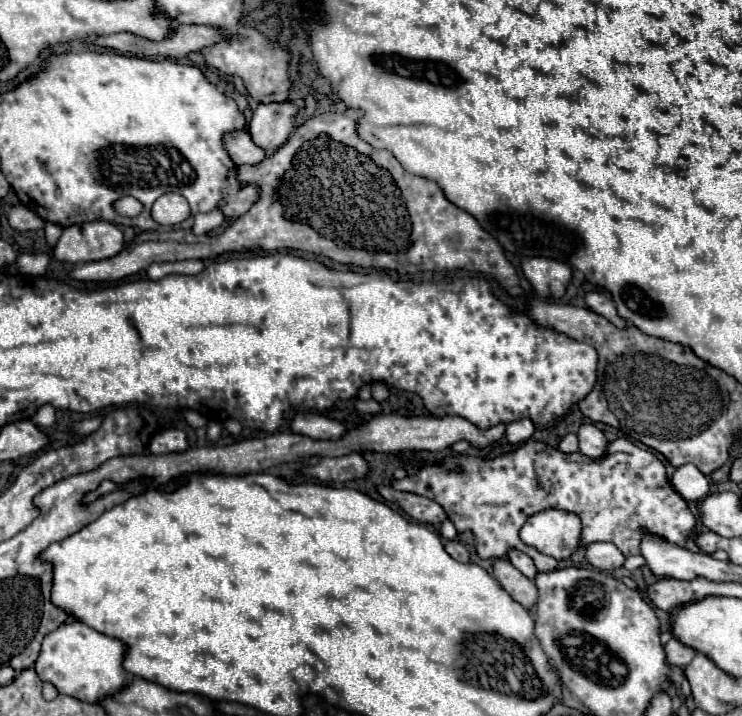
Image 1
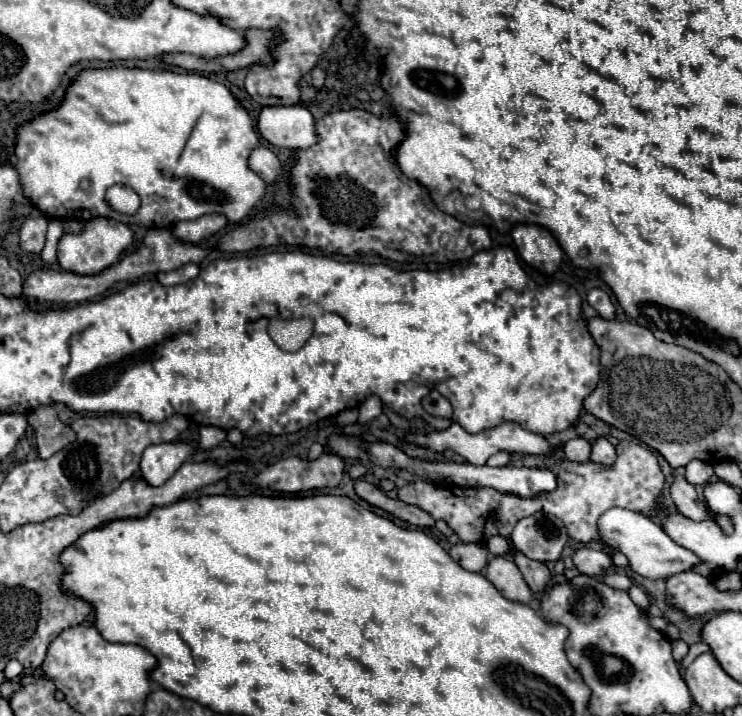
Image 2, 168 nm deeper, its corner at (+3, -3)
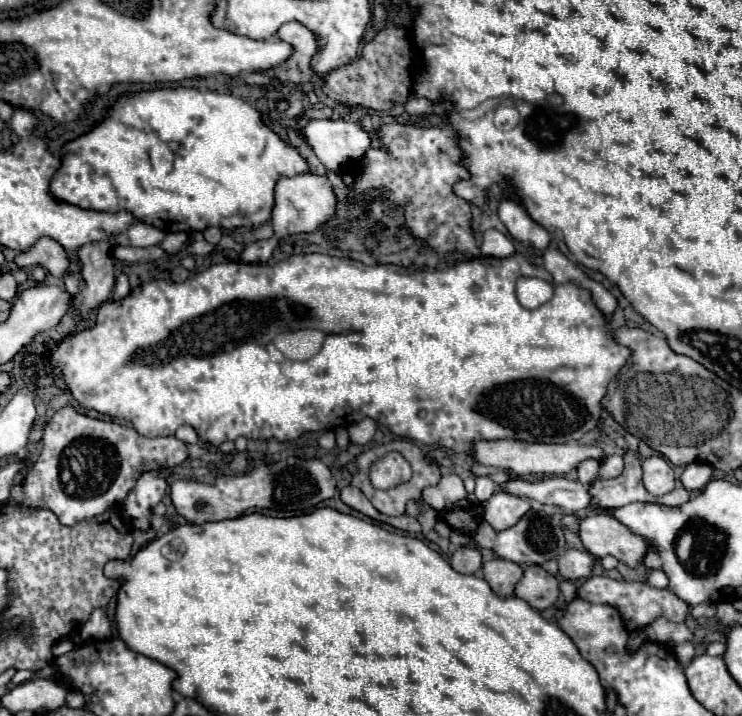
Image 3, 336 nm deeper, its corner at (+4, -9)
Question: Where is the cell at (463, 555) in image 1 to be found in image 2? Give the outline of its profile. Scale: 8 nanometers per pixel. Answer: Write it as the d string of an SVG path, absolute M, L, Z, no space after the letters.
M459 542L449 550L451 558L469 572L481 572L487 564L487 548L483 544Z

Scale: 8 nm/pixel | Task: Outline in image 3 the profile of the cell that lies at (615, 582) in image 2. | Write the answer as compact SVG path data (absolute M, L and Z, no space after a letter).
M592 576L578 588L578 596L586 598L588 602L596 604L610 604L616 606L624 618L624 624L628 630L644 628L648 626L656 616L666 616L672 622L684 622L688 614L688 604L674 596L670 590L658 590L644 582L624 582L624 580L612 580L608 576Z

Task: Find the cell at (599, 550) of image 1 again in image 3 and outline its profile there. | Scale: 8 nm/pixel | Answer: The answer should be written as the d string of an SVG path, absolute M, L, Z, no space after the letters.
M566 550L558 558L558 572L566 580L584 580L592 576L594 558L586 550Z

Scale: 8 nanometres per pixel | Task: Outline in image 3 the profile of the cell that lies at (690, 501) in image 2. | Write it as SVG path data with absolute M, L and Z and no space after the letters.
M660 456L644 458L642 470L644 470L644 486L648 492L662 496L662 494L668 494L674 490L676 476L674 476L672 464L666 462L664 458L660 458Z

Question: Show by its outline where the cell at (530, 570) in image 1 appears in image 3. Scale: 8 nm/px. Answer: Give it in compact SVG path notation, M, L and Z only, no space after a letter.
M528 566L516 584L516 596L536 610L546 610L558 600L558 580L542 566Z

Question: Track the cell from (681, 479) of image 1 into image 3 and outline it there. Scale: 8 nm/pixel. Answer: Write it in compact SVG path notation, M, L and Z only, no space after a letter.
M692 462L692 464L688 464L686 466L686 470L684 470L684 474L682 474L682 484L684 484L684 488L690 492L690 490L702 490L706 484L708 484L708 480L712 478L712 468L708 466L708 464L704 464L704 462Z

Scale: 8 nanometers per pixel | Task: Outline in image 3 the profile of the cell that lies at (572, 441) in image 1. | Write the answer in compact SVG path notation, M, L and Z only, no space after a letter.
M594 458L582 460L576 470L578 470L578 480L588 486L598 476L598 460L594 460Z

